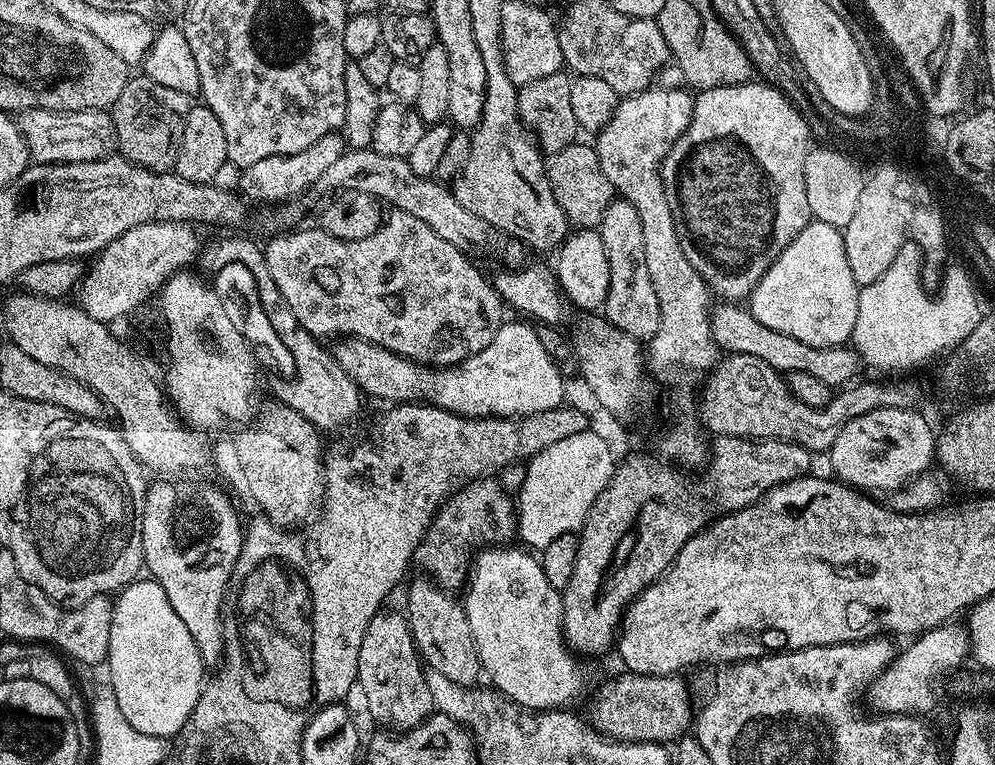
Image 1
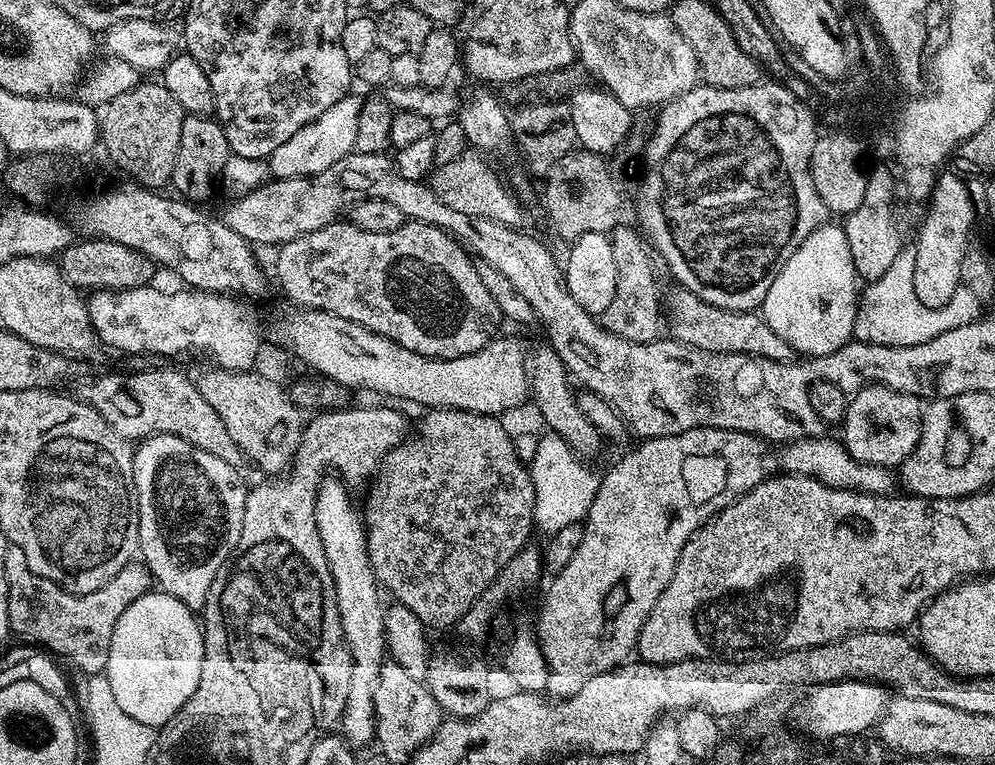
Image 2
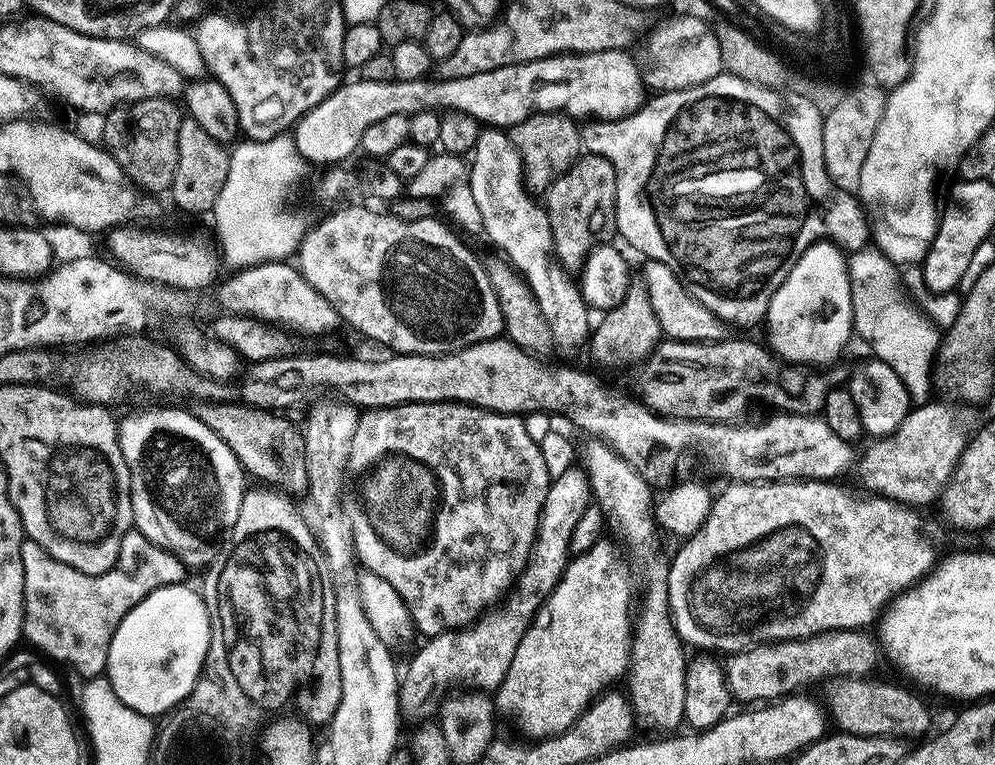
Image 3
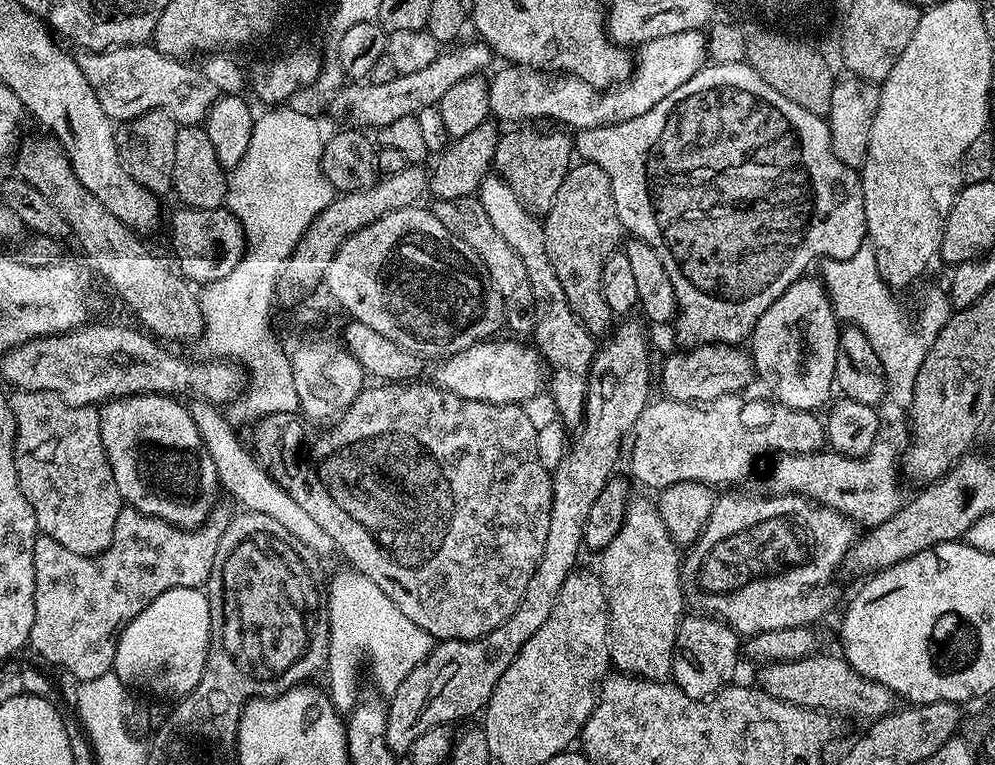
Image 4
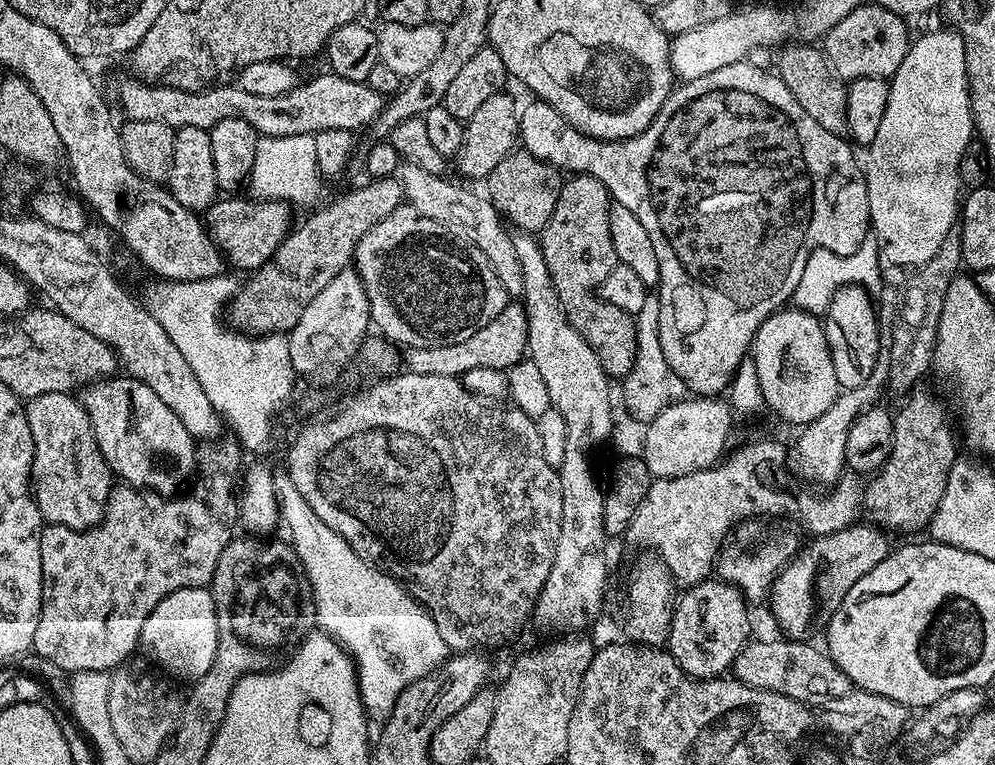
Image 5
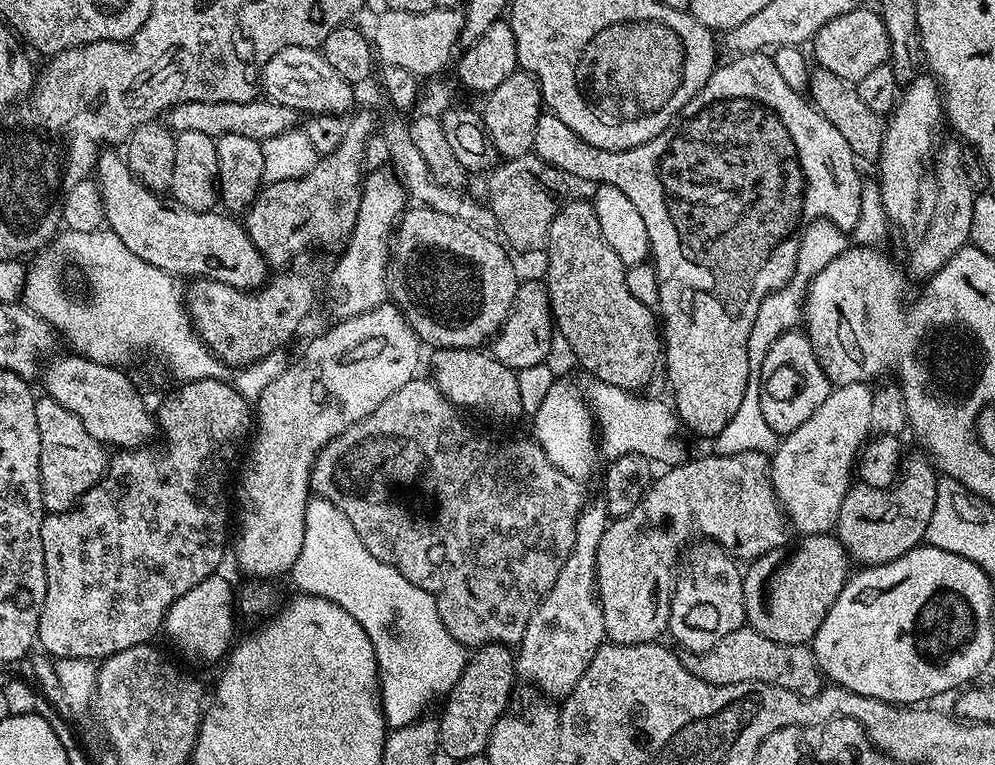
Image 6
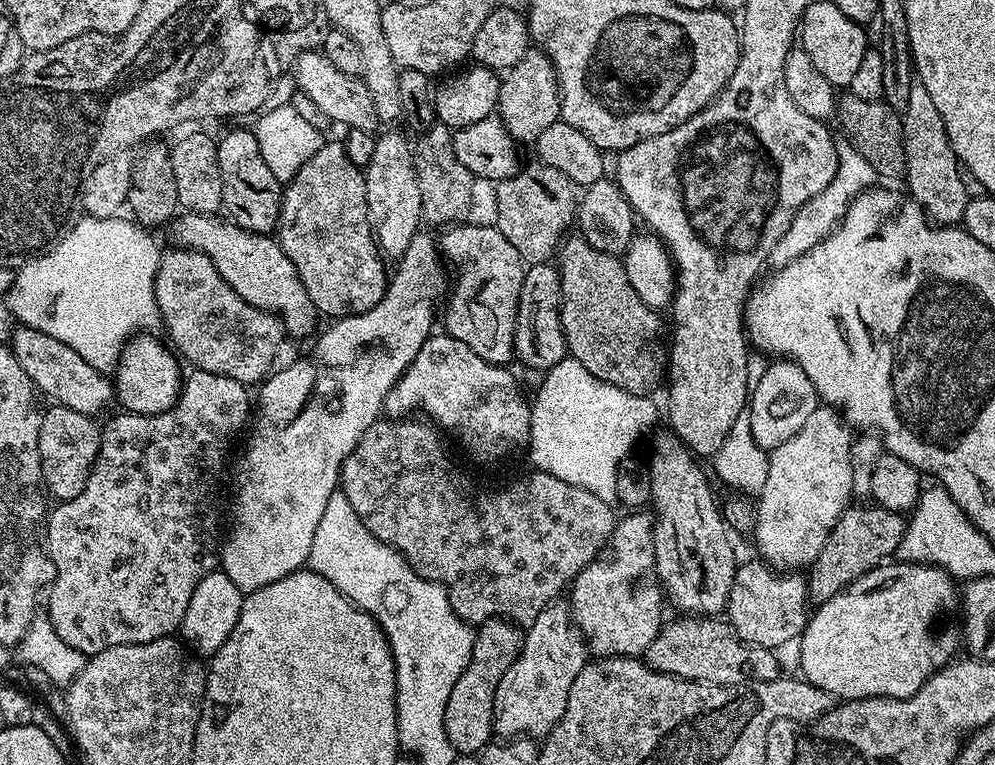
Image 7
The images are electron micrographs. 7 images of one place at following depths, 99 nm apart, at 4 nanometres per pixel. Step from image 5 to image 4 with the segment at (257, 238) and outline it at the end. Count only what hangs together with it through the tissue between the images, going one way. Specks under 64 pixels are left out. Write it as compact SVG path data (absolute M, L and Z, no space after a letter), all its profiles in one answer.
M180 206L177 209L168 224L168 240L176 255L174 264L178 272L196 286L226 278L226 274L230 274L230 270L238 266L246 251L244 227L238 222L236 215L228 211L227 207L202 210Z

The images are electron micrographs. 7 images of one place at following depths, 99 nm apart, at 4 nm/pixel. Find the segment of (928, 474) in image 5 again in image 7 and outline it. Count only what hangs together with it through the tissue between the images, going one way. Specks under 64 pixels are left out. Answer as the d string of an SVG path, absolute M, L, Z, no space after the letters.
M868 502L861 504L864 504L861 508L850 506L840 515L834 530L830 530L830 538L826 538L826 546L822 546L818 558L810 565L809 572L812 573L808 572L806 579L808 598L813 605L825 604L848 584L853 584L870 570L895 557L896 547L902 541L905 529L905 517Z

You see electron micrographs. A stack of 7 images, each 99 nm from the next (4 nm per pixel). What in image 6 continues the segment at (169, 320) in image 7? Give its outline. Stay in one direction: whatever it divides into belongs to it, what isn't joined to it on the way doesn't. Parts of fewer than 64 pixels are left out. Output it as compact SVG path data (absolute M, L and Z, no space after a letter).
M292 272L289 276L280 276L276 280L276 300L272 297L271 287L265 286L255 290L245 290L226 286L226 282L196 278L186 288L186 307L188 315L192 318L192 327L197 336L207 348L211 348L215 356L229 369L239 370L247 364L258 362L266 358L266 354L281 351L292 340L292 335L304 324L312 303L316 300L316 288L308 276L300 272Z

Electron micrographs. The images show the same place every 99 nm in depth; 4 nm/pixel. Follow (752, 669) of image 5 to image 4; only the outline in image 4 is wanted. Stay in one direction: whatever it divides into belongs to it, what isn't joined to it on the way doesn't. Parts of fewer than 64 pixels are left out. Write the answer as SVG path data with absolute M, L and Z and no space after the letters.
M813 654L801 660L787 660L781 664L763 665L759 669L759 687L776 700L803 708L815 708L833 717L853 716L856 720L875 722L881 720L883 716L892 715L898 704L896 693L858 674L858 670L854 670L854 666L850 666L843 655L820 655Z

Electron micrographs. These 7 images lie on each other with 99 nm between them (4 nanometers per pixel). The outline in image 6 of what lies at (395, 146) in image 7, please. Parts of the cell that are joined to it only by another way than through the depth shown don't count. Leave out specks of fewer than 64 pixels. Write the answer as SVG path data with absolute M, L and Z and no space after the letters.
M391 167L368 172L364 178L364 197L358 206L358 218L342 251L340 261L332 268L328 292L337 317L347 318L368 312L385 303L390 292L390 241L400 217L406 211L404 183Z

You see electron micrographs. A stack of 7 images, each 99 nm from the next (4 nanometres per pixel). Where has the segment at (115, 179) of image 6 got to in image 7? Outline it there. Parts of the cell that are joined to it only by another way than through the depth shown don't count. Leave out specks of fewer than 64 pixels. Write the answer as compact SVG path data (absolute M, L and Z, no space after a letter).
M180 214L175 217L171 221L170 229L172 228L172 236L177 245L181 248L193 248L194 250L198 250L202 254L206 254L206 258L210 258L210 262L214 262L214 266L218 270L218 274L222 279L225 280L231 286L233 290L238 293L242 299L246 302L250 302L250 306L254 306L255 308L261 308L264 312L275 312L280 317L280 323L284 325L285 333L289 337L297 338L296 336L308 336L311 337L313 335L312 327L315 326L316 320L318 321L318 313L316 311L315 306L310 302L310 298L306 294L306 286L302 286L302 278L298 278L298 270L294 270L294 264L290 262L290 258L286 258L286 254L282 250L279 242L275 240L271 235L262 233L262 232L251 232L250 230L246 230L242 226L238 226L231 220L230 218L225 218L220 214Z

